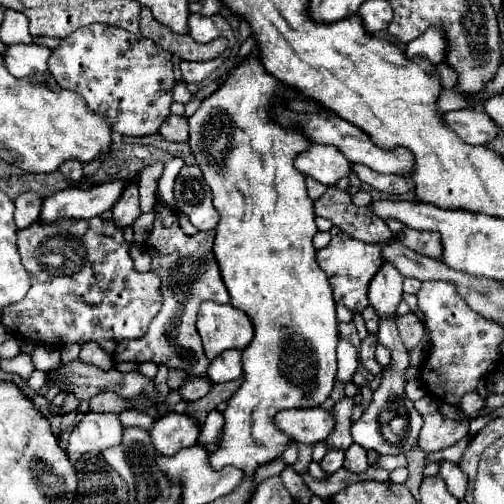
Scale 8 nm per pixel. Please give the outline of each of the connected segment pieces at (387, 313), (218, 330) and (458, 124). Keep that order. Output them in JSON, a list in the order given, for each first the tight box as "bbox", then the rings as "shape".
[{"bbox":[370,262,402,318],"shape":[[[386,262],[370,282],[370,306],[380,318],[398,318],[396,308],[402,302],[402,274]]]},{"bbox":[198,302,254,360],"shape":[[[204,302],[198,312],[198,334],[204,342],[204,352],[214,360],[224,350],[244,350],[254,338],[250,318],[232,304]]]},{"bbox":[444,110,498,144],"shape":[[[456,110],[456,112],[448,112],[444,114],[446,122],[452,130],[456,130],[456,134],[460,138],[464,138],[466,144],[488,144],[498,136],[498,126],[496,122],[492,122],[492,118],[488,118],[488,114],[484,114],[484,110]]]}]

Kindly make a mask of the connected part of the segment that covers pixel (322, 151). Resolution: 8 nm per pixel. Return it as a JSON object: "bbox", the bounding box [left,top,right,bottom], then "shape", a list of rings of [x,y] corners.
{"bbox":[296,144,352,186],"shape":[[[310,144],[310,148],[296,158],[296,168],[302,174],[310,174],[326,186],[334,186],[340,178],[348,176],[350,166],[352,164],[340,154],[340,150],[324,144]]]}

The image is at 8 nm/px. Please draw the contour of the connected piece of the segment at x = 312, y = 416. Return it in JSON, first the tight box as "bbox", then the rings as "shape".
{"bbox":[276,408,334,444],"shape":[[[322,408],[282,410],[276,414],[276,426],[282,428],[294,442],[316,444],[324,442],[334,430],[334,416]]]}

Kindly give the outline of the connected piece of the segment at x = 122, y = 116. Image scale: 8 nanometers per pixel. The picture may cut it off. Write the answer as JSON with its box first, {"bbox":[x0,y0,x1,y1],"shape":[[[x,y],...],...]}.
{"bbox":[48,24,176,136],"shape":[[[92,24],[84,26],[70,36],[66,36],[58,48],[52,50],[52,58],[48,60],[48,72],[58,80],[60,88],[78,92],[88,108],[100,116],[114,116],[116,124],[114,130],[126,136],[146,136],[158,132],[164,118],[170,116],[172,104],[172,88],[176,84],[170,54],[160,50],[156,42],[144,38],[142,34],[132,34],[122,28]]]}

